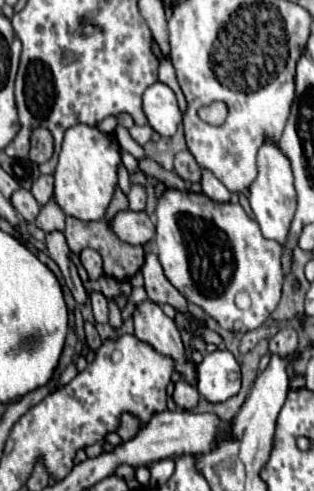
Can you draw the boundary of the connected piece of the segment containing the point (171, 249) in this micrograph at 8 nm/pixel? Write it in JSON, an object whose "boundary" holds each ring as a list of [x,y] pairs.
{"boundary":[[[166,188],[156,208],[156,254],[172,286],[190,302],[198,304],[222,328],[246,334],[260,328],[274,312],[282,288],[282,246],[262,236],[258,222],[252,220],[240,204],[212,202],[204,194]]]}

